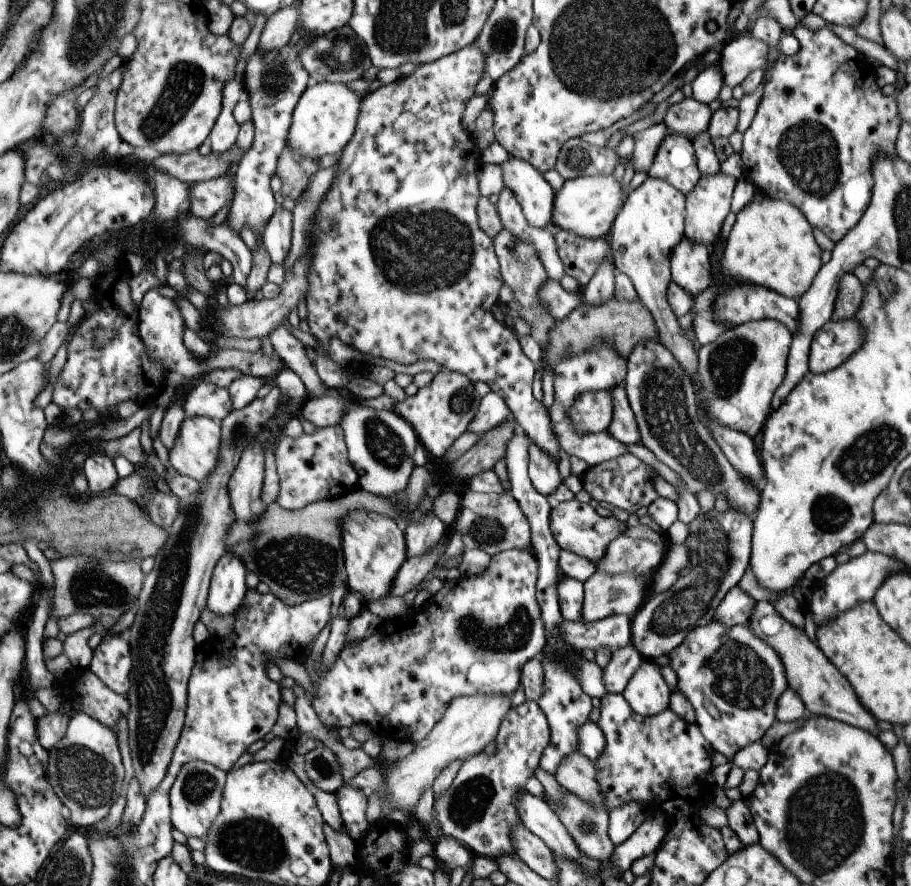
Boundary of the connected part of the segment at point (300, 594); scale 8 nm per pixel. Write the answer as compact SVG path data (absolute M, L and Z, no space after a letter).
M424 467L412 468L401 500L378 497L357 487L333 499L321 499L299 510L285 510L277 503L266 506L263 514L252 523L234 520L226 534L225 551L234 552L247 572L263 580L283 604L294 607L303 601L331 594L333 588L346 582L344 558L340 545L340 520L351 511L374 512L390 519L400 518L415 510L417 500L425 495L425 486L434 484L439 473Z

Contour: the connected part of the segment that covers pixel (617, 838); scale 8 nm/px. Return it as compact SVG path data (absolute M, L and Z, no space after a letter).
M627 803L608 812L607 836L616 847L625 842L629 835L642 823L648 808L643 803Z

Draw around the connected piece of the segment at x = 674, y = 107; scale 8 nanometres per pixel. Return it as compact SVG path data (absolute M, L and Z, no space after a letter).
M683 97L680 102L669 105L662 123L668 132L691 140L707 130L711 115L712 112L706 104L697 102L693 97Z

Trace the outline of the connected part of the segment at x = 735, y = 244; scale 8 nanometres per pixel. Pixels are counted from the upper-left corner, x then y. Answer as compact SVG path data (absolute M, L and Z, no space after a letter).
M763 196L760 199L751 199L735 213L735 220L724 242L720 272L723 281L728 285L747 283L768 288L785 298L797 300L807 290L819 268L822 267L820 252L819 246L811 235L810 224L798 208L786 200Z

